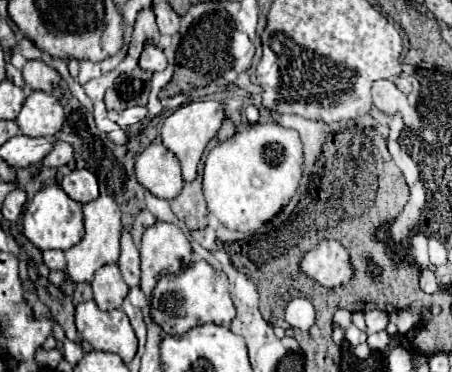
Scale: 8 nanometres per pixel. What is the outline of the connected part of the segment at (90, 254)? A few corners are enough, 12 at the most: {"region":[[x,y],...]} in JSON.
{"region":[[110,196],[84,206],[84,238],[66,250],[68,276],[90,282],[120,254]]}

